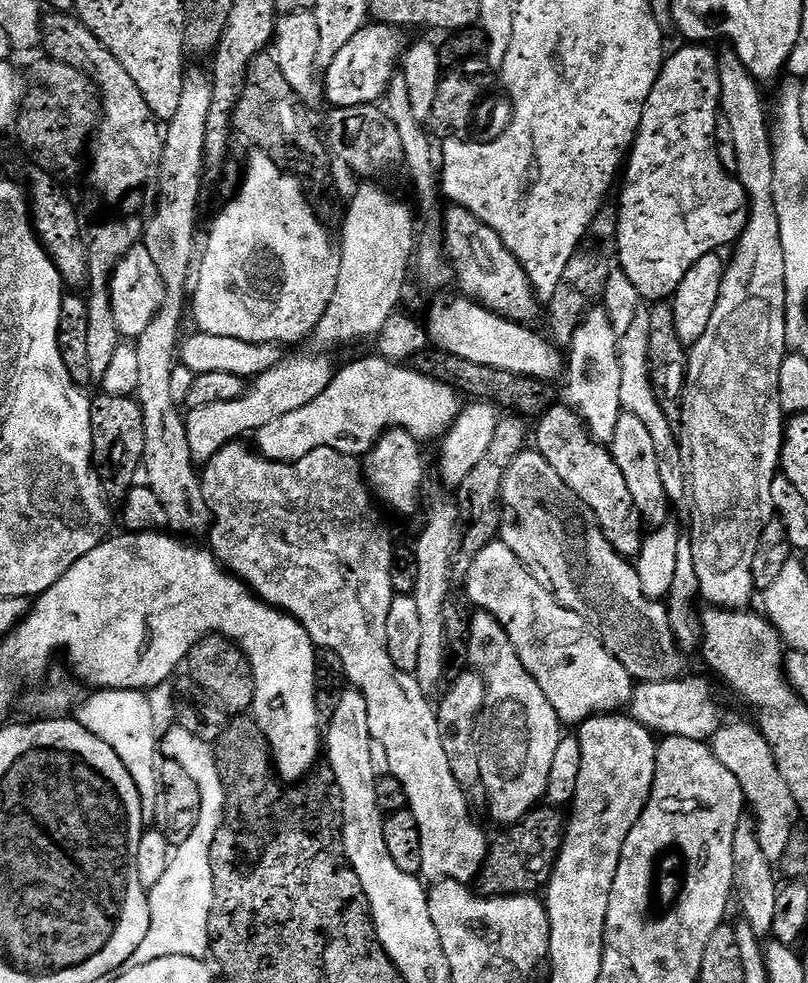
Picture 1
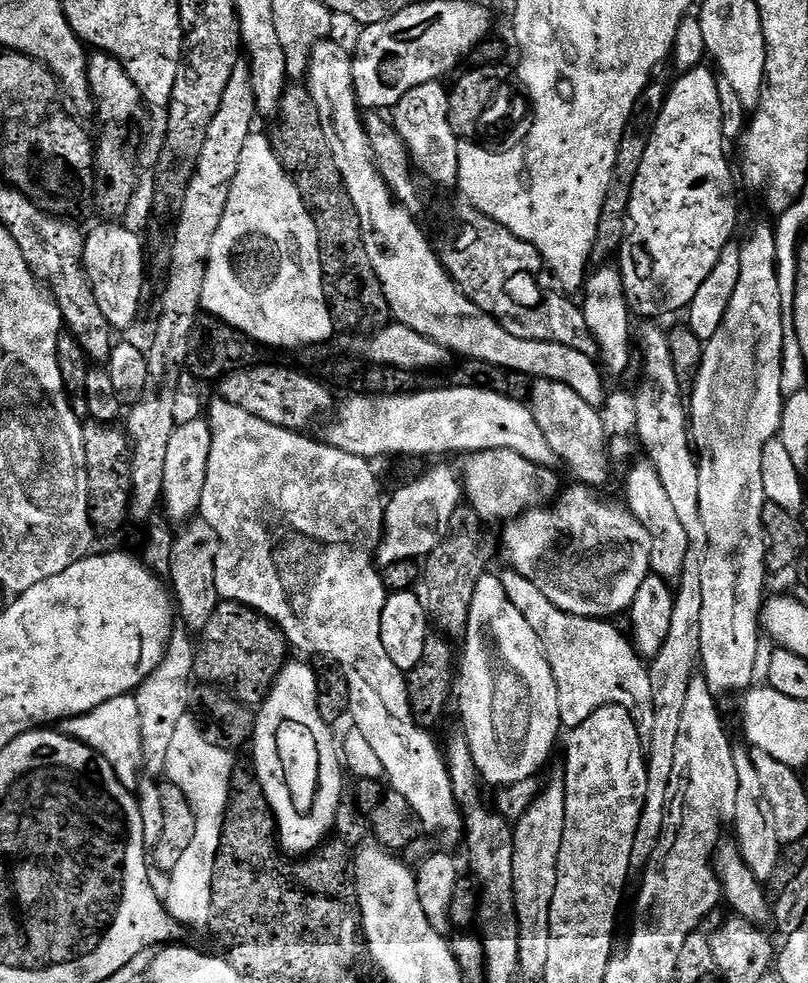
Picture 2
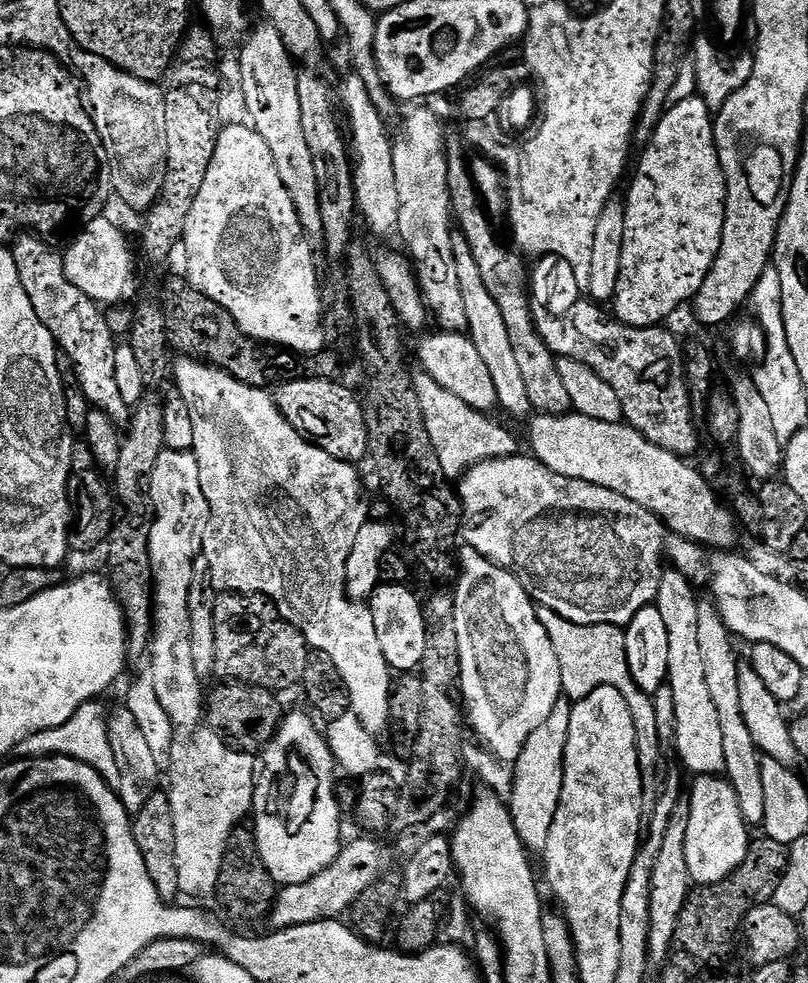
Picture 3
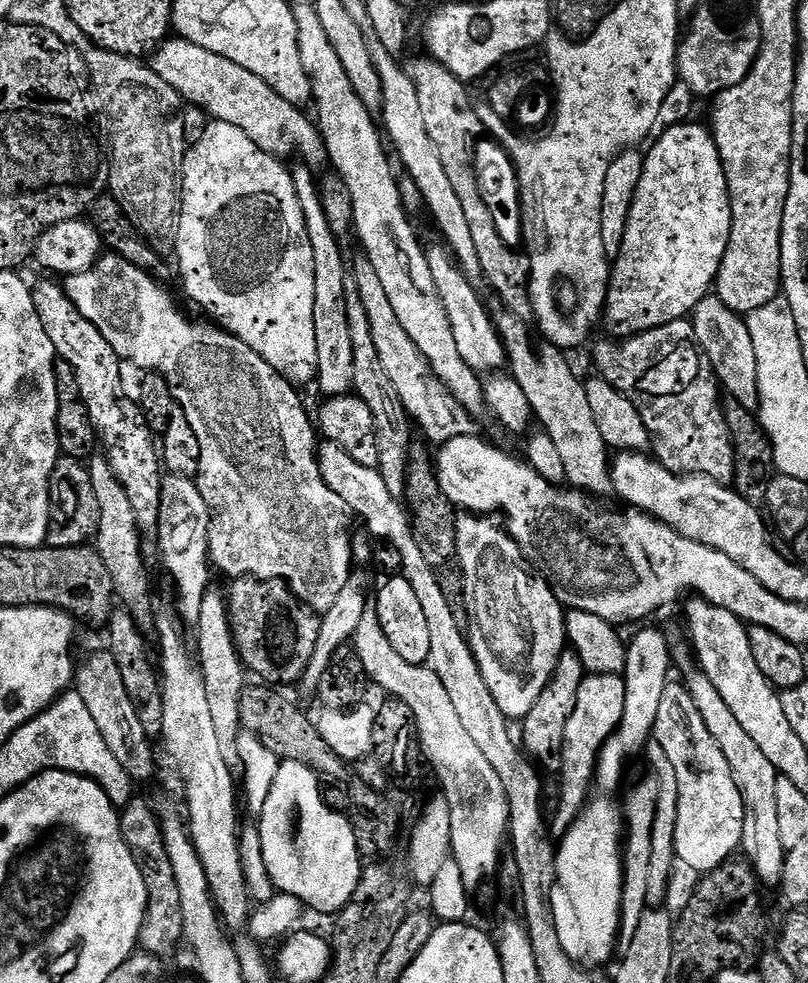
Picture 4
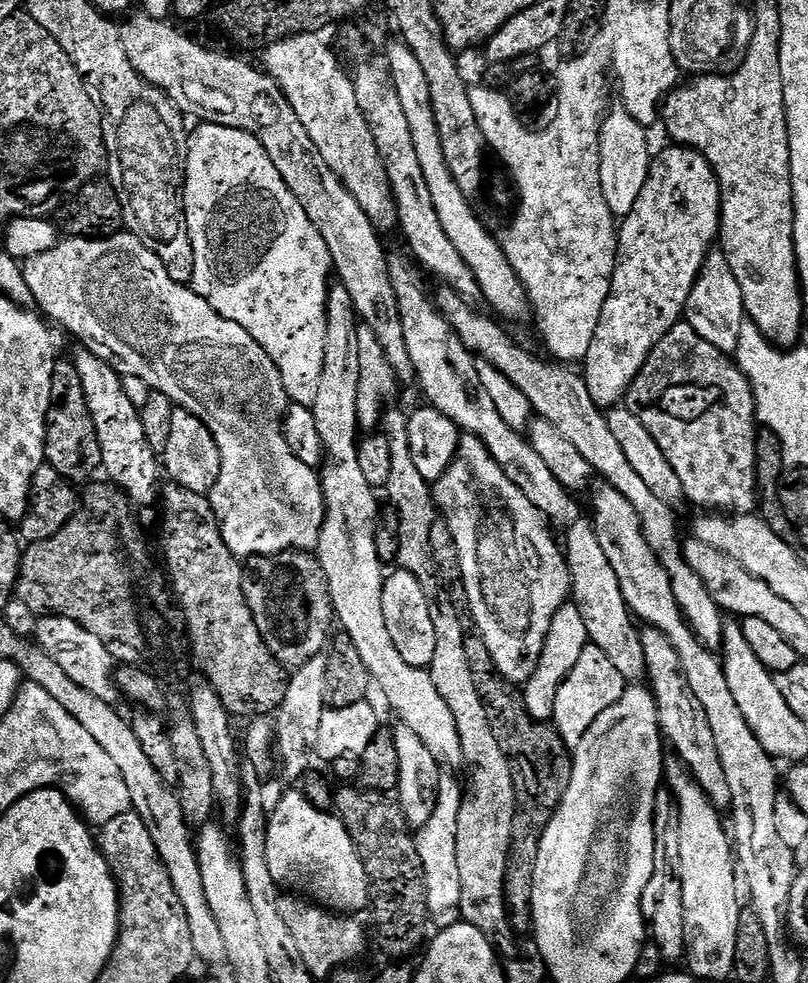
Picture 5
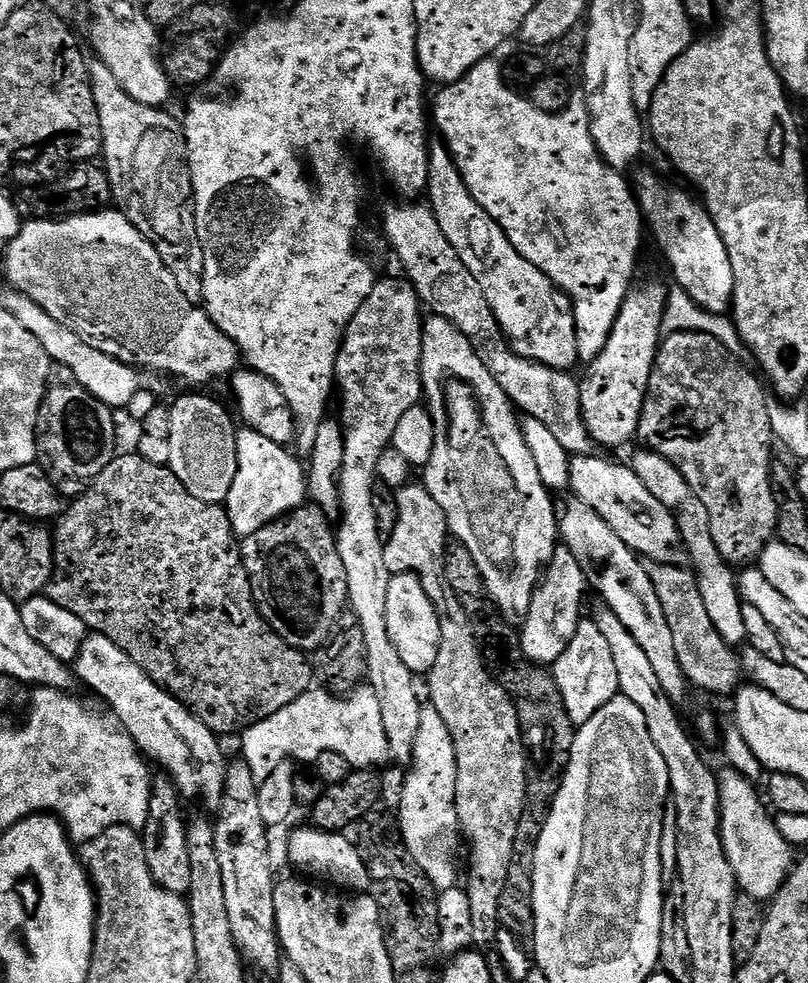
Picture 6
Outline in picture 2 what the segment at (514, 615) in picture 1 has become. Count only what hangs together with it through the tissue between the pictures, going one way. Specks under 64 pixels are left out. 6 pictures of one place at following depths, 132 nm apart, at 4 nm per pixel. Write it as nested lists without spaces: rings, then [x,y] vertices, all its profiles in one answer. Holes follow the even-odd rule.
[[[512,569],[504,572],[500,577],[507,596],[514,602],[514,606],[517,606],[519,613],[526,618],[526,622],[530,624],[536,637],[540,639],[540,649],[550,662],[550,670],[558,686],[558,714],[561,725],[571,730],[577,728],[582,722],[586,722],[586,718],[590,718],[594,710],[592,688],[600,688],[599,703],[601,705],[617,704],[625,708],[634,718],[641,740],[648,741],[650,734],[654,731],[654,690],[650,690],[650,674],[645,661],[636,651],[631,639],[625,633],[623,636],[612,625],[615,623],[607,619],[589,620],[587,616],[575,616],[558,610],[558,606],[554,606],[554,602],[550,602],[550,598],[546,598],[546,594],[542,594],[542,590],[538,589],[534,582],[530,582],[528,578],[522,577]]]

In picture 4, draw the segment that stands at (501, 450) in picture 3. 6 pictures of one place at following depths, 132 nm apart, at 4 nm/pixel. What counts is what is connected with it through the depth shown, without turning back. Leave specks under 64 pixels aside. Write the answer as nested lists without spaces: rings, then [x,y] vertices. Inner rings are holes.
[[[360,258],[356,265],[351,265],[350,276],[358,286],[358,298],[362,298],[366,318],[370,318],[370,335],[374,338],[378,359],[386,369],[386,375],[390,377],[394,391],[407,410],[413,425],[417,429],[421,428],[436,446],[445,444],[450,438],[477,435],[477,417],[471,416],[462,403],[454,398],[454,394],[435,376],[422,352],[414,346],[414,341],[406,334],[405,327],[398,322],[393,305],[367,258]]]

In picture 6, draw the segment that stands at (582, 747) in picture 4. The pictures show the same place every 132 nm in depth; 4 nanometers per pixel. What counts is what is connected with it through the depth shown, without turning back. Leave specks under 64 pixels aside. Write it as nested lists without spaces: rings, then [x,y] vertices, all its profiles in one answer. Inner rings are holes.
[[[581,619],[574,638],[570,638],[570,646],[558,658],[554,665],[556,685],[566,702],[566,710],[570,714],[572,723],[579,726],[590,722],[602,706],[606,706],[618,695],[618,670],[614,666],[614,657],[602,630],[598,630],[595,619]]]

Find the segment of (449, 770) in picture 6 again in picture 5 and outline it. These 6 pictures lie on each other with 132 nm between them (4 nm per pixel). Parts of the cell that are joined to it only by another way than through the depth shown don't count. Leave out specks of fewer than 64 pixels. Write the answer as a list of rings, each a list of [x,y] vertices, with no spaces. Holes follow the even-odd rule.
[[[450,776],[440,777],[440,793],[436,799],[436,809],[426,827],[415,833],[418,858],[422,858],[422,870],[426,882],[426,898],[429,913],[459,909],[462,898],[462,881],[458,878],[458,814],[462,799],[462,786]]]

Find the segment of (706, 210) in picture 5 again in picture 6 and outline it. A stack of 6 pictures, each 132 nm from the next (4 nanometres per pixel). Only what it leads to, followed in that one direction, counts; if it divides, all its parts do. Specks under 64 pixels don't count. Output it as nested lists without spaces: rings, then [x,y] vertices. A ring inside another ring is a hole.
[[[656,280],[639,284],[629,288],[602,354],[590,361],[588,373],[579,381],[582,418],[586,422],[588,437],[599,447],[601,444],[604,448],[620,448],[637,439],[650,374],[660,350],[663,312],[667,310],[669,289],[663,288]]]

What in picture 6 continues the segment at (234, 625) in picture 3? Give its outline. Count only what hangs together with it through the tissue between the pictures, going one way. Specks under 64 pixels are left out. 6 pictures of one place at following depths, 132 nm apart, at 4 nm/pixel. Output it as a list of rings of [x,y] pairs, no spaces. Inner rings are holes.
[[[308,502],[303,506],[281,516],[273,524],[267,524],[262,530],[243,537],[240,544],[240,559],[252,583],[252,593],[256,609],[262,614],[264,621],[291,648],[299,652],[311,654],[332,634],[336,620],[345,611],[348,604],[348,579],[346,566],[342,566],[342,558],[338,554],[336,533],[333,521],[326,513]]]

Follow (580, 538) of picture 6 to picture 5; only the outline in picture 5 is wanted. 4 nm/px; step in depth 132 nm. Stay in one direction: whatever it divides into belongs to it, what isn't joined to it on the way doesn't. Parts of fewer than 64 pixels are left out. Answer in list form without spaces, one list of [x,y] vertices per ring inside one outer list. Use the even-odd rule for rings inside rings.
[[[389,255],[388,269],[395,297],[398,298],[399,320],[411,364],[415,368],[417,383],[428,398],[427,403],[446,414],[467,435],[480,438],[506,476],[522,490],[545,521],[553,529],[566,530],[575,520],[581,519],[582,512],[575,502],[577,499],[560,485],[554,474],[550,474],[550,466],[542,462],[542,456],[534,450],[531,441],[503,421],[491,395],[483,387],[475,355],[465,348],[453,326],[439,312],[431,293],[426,292],[421,281],[423,273],[415,265],[410,266],[409,257],[405,256]],[[645,627],[640,637],[642,651],[646,654],[646,680],[658,706],[660,731],[665,741],[670,745],[671,751],[672,748],[676,751],[673,752],[675,759],[687,768],[698,786],[702,786],[712,805],[719,810],[731,809],[730,786],[726,783],[725,772],[722,771],[722,761],[718,759],[718,746],[714,746],[714,734],[710,730],[710,722],[706,722],[706,710],[702,710],[698,698],[694,698],[694,690],[690,690],[690,682],[686,682],[678,650],[670,646],[666,634],[662,634],[662,630],[657,628]]]

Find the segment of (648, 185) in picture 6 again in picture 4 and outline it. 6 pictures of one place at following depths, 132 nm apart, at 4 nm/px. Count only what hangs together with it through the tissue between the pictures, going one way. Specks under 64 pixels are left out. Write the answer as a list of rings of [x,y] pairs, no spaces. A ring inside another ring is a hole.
[[[714,294],[704,297],[691,313],[690,319],[696,343],[704,353],[705,359],[711,362],[712,372],[715,373],[721,389],[729,399],[737,401],[744,409],[757,411],[760,405],[757,355],[750,339],[747,321],[739,313],[730,310]]]

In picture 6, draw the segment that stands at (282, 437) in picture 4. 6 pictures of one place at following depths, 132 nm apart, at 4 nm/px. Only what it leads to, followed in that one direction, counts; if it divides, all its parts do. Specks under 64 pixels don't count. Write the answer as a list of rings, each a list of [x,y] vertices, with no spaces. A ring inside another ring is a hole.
[[[101,210],[83,212],[80,216],[65,216],[50,220],[28,218],[21,223],[19,234],[13,240],[7,241],[5,248],[8,249],[4,252],[4,276],[12,283],[9,285],[15,291],[26,294],[26,298],[38,302],[38,306],[42,306],[42,310],[46,310],[50,318],[58,318],[58,322],[62,322],[66,330],[74,330],[74,334],[78,334],[78,338],[82,338],[82,342],[86,342],[94,350],[102,350],[102,354],[110,354],[114,359],[121,360],[124,364],[131,364],[134,368],[147,370],[149,373],[150,371],[165,372],[168,376],[177,376],[178,379],[189,380],[192,384],[208,384],[211,380],[218,379],[219,376],[231,377],[232,373],[241,367],[242,357],[236,348],[236,343],[218,330],[218,326],[210,319],[203,307],[192,304],[186,298],[186,294],[178,290],[178,282],[174,282],[174,274],[170,274],[158,250],[144,239],[143,234],[126,219],[123,212]],[[244,426],[237,431],[238,474],[234,474],[234,486],[226,501],[228,517],[237,537],[243,538],[273,524],[281,516],[287,516],[306,500],[306,468],[297,457],[288,453],[283,444],[262,438],[254,429]]]

